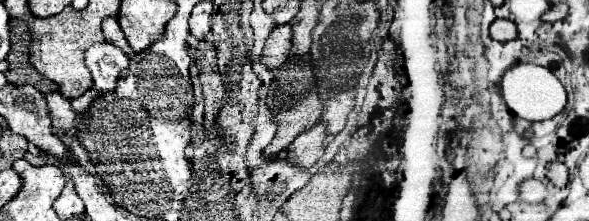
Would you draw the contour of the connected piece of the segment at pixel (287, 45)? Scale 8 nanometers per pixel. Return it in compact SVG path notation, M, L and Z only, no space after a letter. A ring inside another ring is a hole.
M291 24L275 26L271 38L265 44L261 60L267 68L275 70L287 60L287 56L291 54L291 48L293 48L293 44L291 44Z

